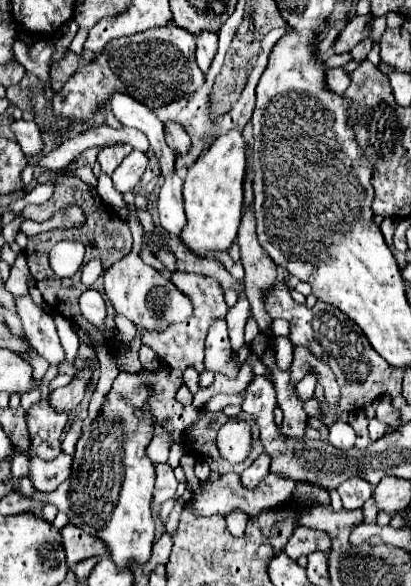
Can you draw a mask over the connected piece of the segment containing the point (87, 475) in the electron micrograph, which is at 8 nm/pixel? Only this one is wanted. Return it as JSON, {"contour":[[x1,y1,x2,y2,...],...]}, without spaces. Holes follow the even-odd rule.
{"contour":[[120,373,114,379,102,413,90,423,84,423,82,435,76,441,76,469,64,481,64,493,40,493,28,477,20,479,20,491,36,501,54,503,64,511,72,525,100,537,118,567,126,567,130,559,146,563,154,543,154,519,150,511,154,491,154,465,146,455,146,447,154,435,154,415,148,409,152,387,140,381,140,375],[140,409,142,417,134,411]]}

